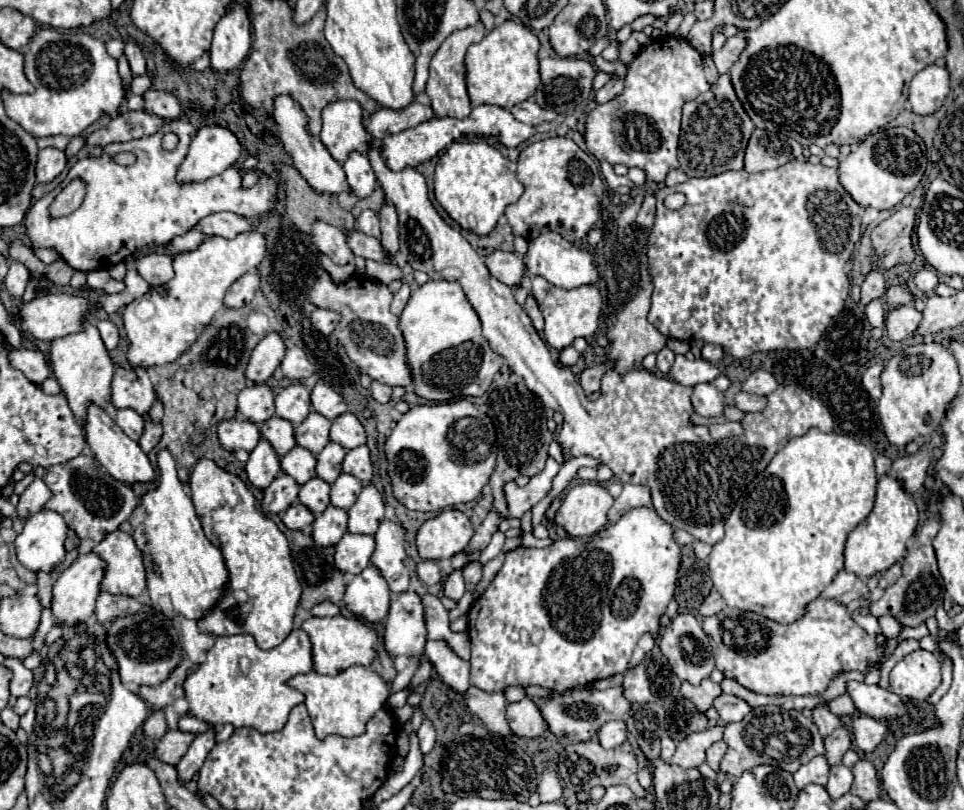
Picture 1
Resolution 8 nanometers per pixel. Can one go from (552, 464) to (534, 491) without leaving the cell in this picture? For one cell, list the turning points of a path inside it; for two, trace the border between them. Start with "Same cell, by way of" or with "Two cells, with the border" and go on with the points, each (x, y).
Same cell, by way of (543, 478)

